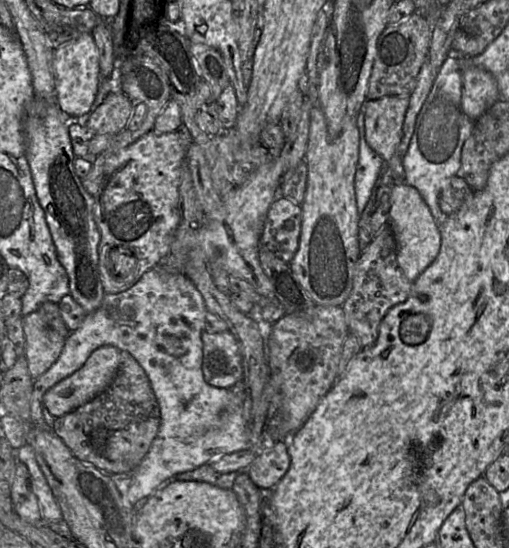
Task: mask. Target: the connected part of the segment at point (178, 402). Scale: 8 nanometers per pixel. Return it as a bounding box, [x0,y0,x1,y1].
[30,266,250,507]

